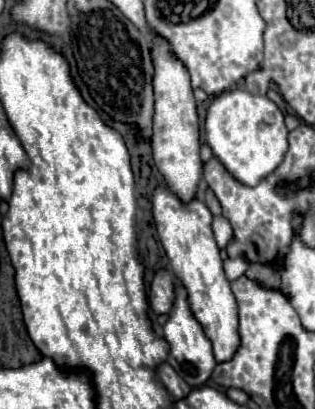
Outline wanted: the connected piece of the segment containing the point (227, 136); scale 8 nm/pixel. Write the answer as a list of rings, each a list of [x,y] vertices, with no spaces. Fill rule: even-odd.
[[[232,89],[218,95],[206,115],[206,143],[224,167],[244,185],[258,185],[260,179],[270,175],[288,151],[288,129],[280,107],[266,95],[252,95],[246,89]]]

